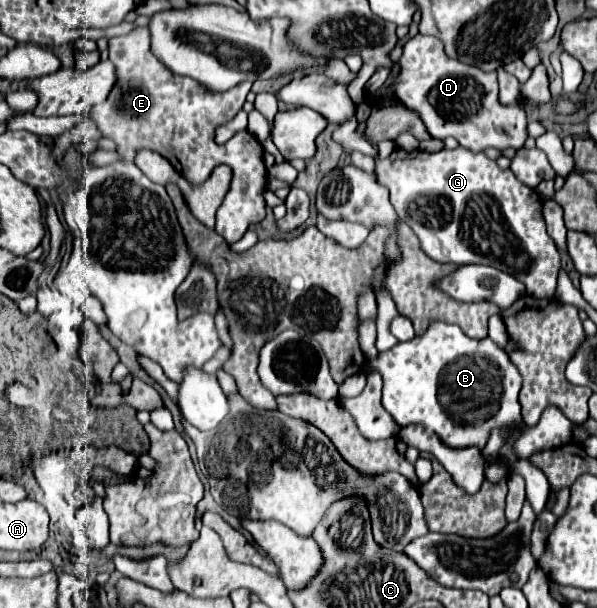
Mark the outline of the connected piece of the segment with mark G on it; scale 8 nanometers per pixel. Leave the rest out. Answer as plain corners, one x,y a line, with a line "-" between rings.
353,116
335,130
333,138
375,160
375,176
389,188
389,200
399,220
415,232
431,260
489,266
493,260
499,270
523,282
529,296
540,299
555,296
561,258
553,238
545,230
541,198
535,190
517,182
511,170
501,170
483,152
473,154
461,146
437,154
395,148
389,158
381,160
377,150
357,136
357,125

